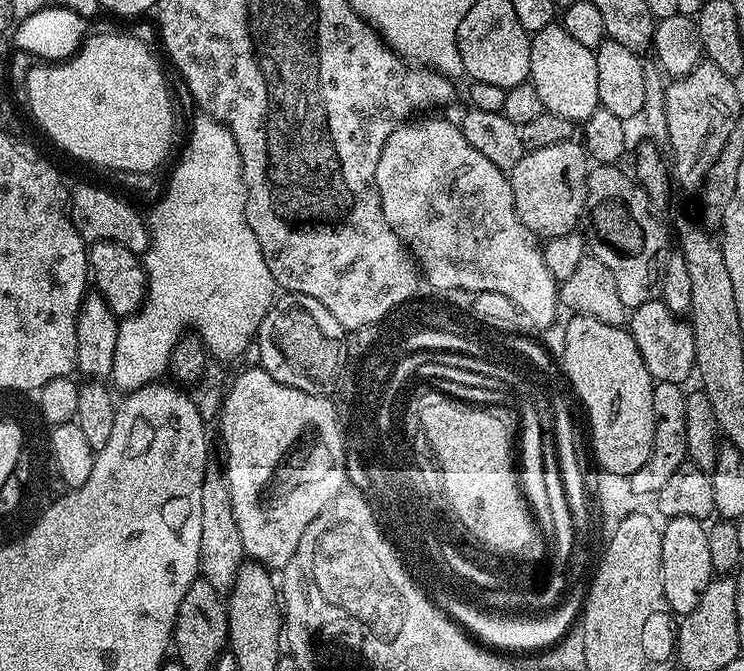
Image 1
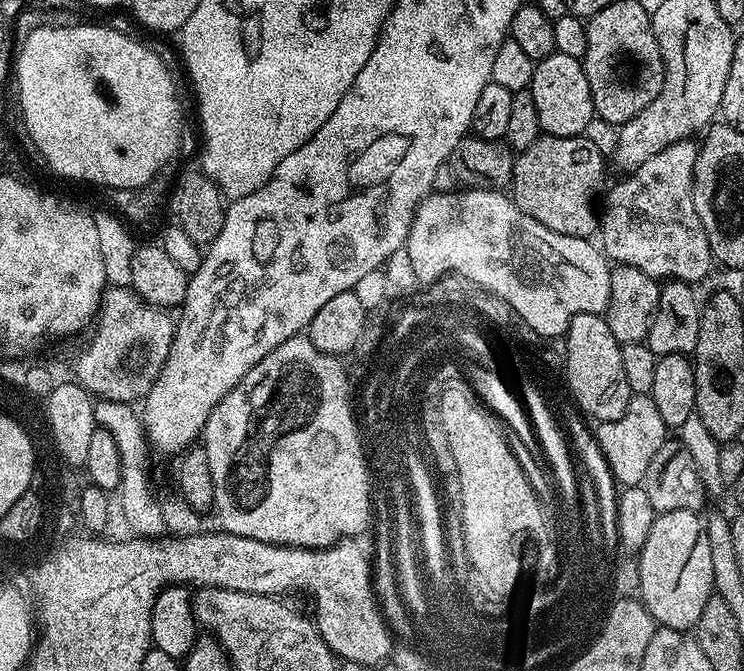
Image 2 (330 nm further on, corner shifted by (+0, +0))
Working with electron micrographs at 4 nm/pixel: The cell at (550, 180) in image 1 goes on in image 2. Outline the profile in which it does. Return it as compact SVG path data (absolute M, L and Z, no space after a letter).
M544 134L516 156L510 195L522 211L542 222L542 226L558 234L588 238L598 228L598 208L592 203L604 180L604 164L606 157L583 134Z

